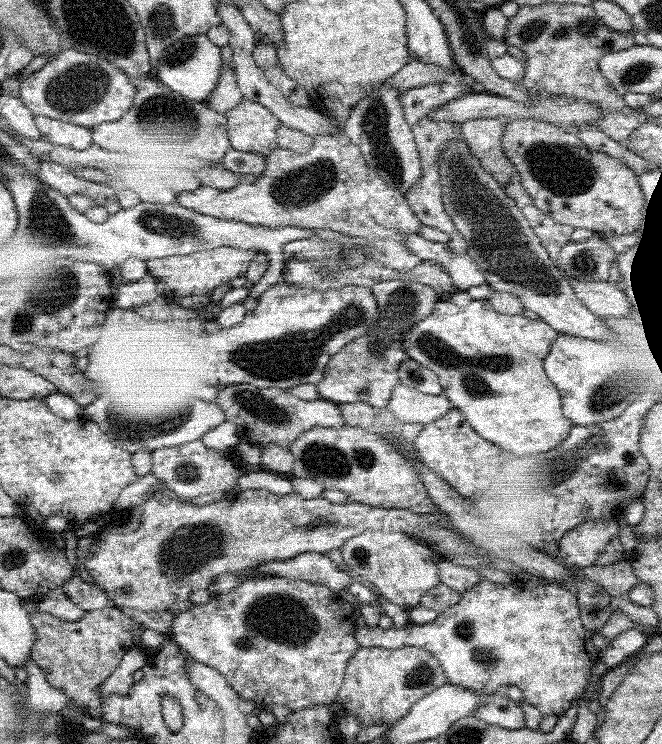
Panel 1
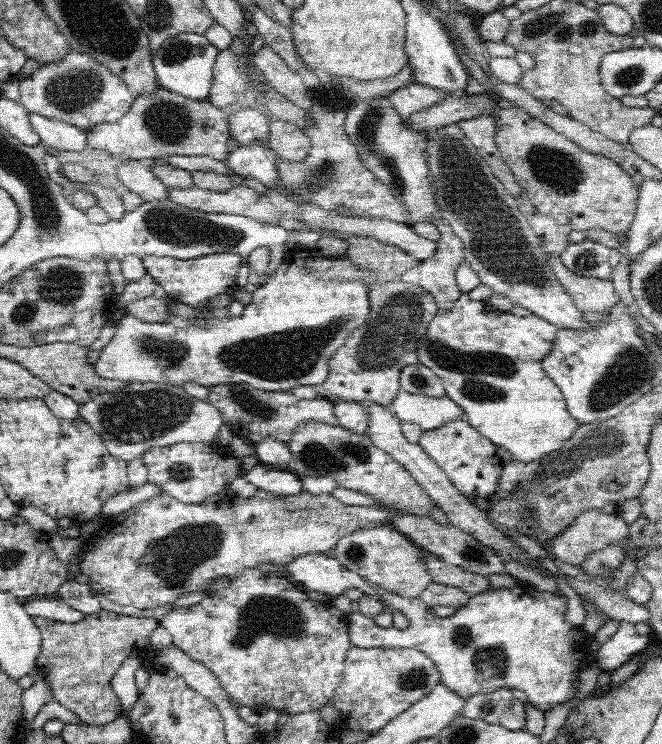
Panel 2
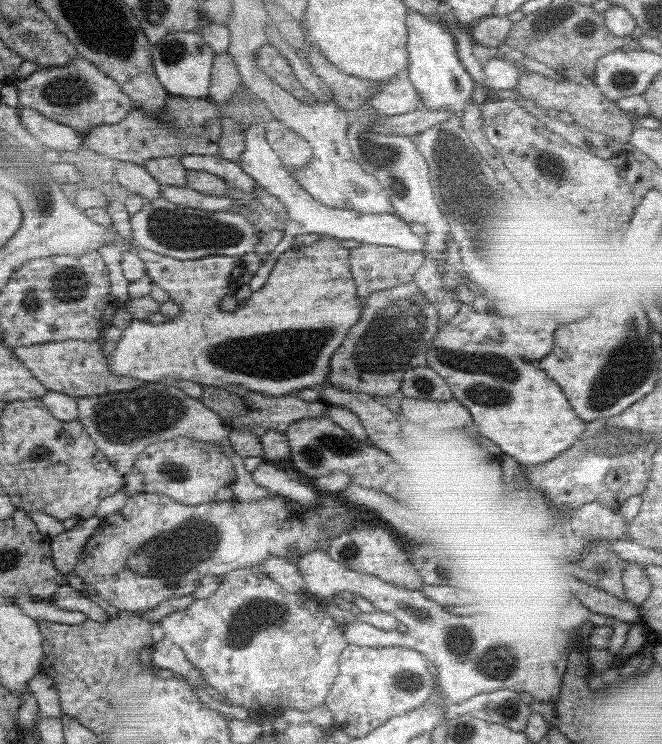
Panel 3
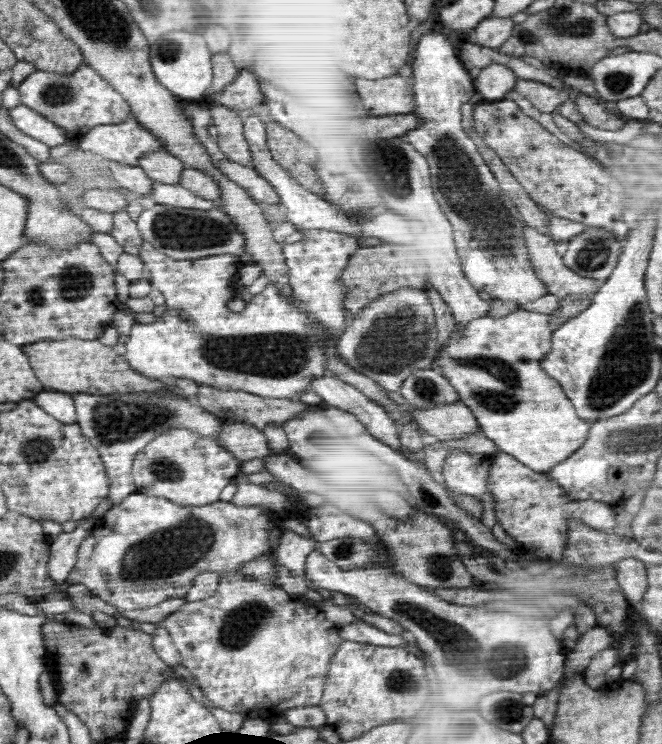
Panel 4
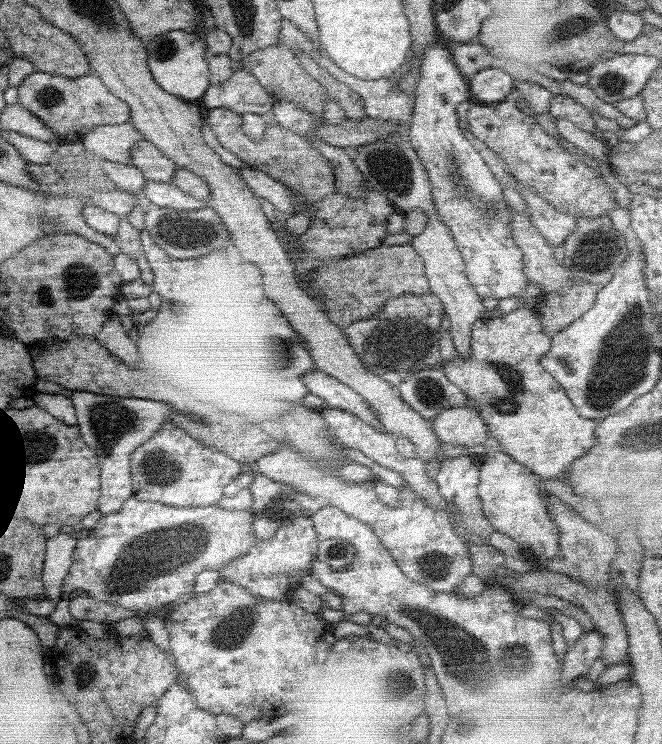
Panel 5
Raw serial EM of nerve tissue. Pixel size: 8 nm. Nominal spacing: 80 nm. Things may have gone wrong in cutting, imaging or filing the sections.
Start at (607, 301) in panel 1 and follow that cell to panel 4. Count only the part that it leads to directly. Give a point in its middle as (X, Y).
(548, 265)

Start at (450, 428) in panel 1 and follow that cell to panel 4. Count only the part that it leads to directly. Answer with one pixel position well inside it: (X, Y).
(468, 473)

